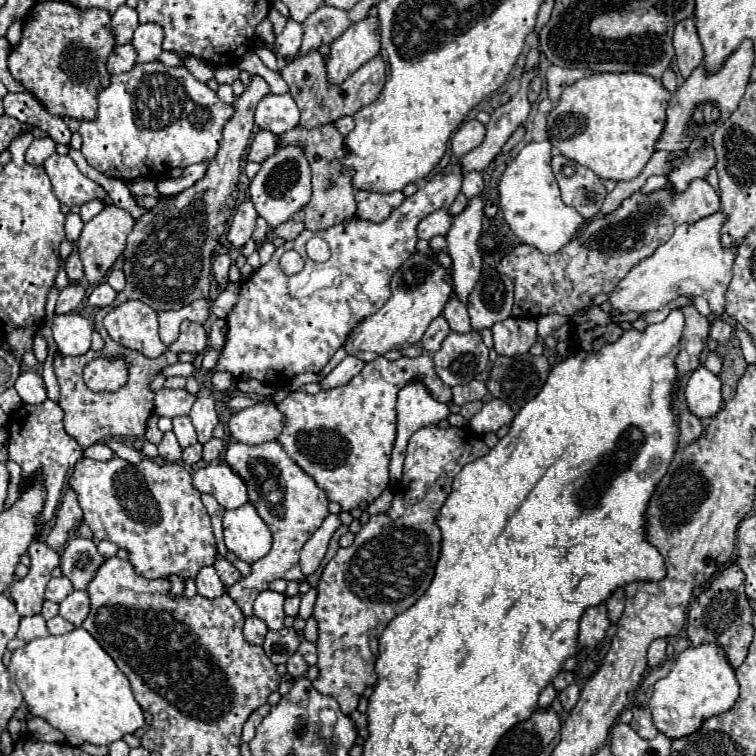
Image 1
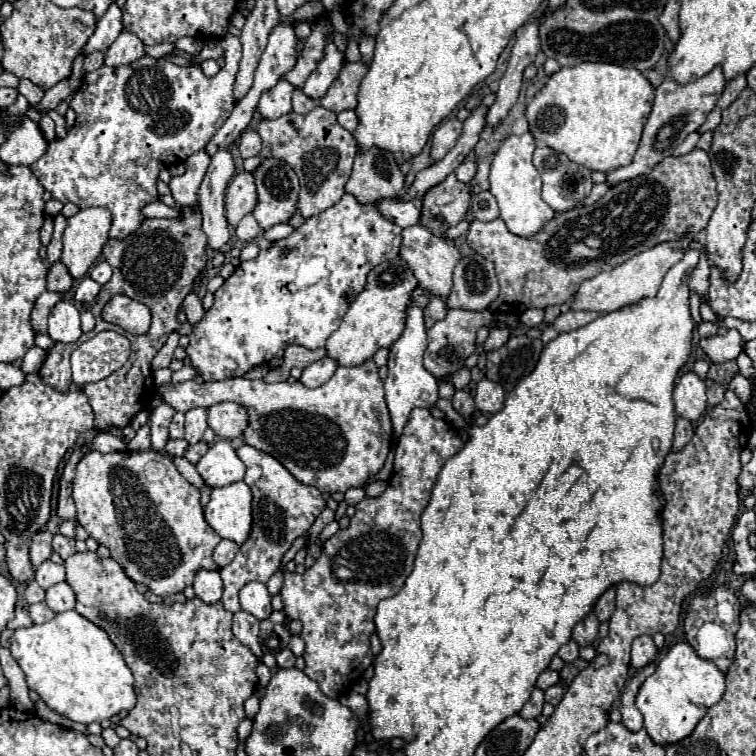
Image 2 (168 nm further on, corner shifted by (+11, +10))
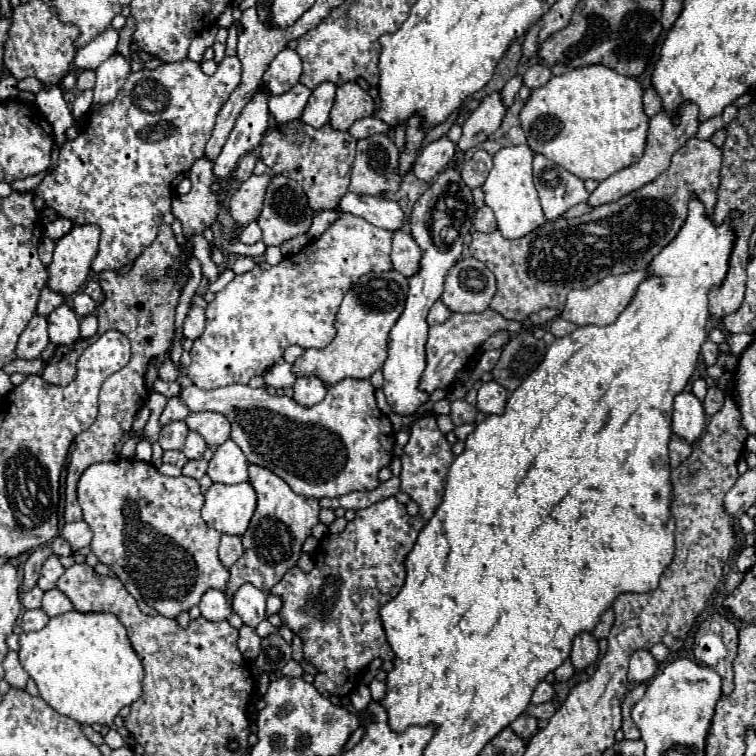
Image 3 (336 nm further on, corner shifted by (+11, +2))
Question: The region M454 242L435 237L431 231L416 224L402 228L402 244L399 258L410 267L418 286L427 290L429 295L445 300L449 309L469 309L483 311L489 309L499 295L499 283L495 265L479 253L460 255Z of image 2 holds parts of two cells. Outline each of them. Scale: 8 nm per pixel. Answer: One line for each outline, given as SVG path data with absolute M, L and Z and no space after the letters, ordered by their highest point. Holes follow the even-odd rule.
M416 224L402 228L402 244L399 258L402 258L410 267L418 281L418 286L427 290L431 296L437 295L446 300L450 294L454 268L461 258L458 250L454 242L435 237L431 231L425 229L422 225Z
M475 252L462 256L456 264L452 289L445 303L449 309L483 311L490 308L498 295L495 265Z

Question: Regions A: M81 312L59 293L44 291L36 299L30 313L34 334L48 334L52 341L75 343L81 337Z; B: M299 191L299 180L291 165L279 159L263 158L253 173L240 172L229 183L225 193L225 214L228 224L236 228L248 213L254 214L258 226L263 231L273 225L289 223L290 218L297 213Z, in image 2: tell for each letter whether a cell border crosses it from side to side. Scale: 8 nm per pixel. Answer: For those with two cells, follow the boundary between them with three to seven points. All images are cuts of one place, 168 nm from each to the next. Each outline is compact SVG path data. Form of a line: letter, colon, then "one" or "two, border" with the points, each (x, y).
A: two, border (61, 297), (53, 305), (47, 317), (47, 333)
B: two, border (253, 173), (257, 194), (257, 201), (252, 209), (253, 212)

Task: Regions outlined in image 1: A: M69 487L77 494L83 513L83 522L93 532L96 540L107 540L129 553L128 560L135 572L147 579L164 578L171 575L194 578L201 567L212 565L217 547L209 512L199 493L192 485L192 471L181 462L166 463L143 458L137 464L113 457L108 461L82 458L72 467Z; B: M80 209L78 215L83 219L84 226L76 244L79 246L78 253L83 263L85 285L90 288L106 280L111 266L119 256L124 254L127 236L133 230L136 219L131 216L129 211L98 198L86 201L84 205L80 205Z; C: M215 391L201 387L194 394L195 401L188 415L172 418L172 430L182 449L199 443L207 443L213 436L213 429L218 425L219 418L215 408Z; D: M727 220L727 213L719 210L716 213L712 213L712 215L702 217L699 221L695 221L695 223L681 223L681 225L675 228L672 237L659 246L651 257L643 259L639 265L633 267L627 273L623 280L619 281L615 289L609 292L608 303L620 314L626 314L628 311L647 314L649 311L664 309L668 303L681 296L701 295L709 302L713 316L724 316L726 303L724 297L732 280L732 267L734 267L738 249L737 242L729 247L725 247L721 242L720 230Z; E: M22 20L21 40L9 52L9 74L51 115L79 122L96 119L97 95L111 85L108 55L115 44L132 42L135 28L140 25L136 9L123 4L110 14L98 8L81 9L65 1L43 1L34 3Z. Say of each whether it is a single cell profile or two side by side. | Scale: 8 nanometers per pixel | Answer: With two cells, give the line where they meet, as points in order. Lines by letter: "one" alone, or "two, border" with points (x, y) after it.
A: one
B: two, border (107, 202), (95, 216), (84, 222)
C: two, border (187, 416), (191, 419), (198, 441)
D: one
E: two, border (112, 14), (110, 16), (110, 30), (116, 43)

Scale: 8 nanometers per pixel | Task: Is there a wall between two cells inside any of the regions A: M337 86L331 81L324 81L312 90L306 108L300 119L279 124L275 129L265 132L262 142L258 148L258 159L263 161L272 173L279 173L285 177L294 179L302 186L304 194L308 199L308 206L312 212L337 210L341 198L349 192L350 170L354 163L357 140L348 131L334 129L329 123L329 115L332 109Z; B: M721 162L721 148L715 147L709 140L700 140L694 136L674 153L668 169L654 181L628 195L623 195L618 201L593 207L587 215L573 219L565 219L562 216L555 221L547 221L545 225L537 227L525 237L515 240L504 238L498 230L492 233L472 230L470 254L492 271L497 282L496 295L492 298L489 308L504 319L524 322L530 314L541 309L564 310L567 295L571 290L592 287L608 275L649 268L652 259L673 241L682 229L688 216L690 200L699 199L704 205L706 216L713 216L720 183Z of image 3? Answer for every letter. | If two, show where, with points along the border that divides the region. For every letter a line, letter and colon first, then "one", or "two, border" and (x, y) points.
A: two, border (300, 118), (302, 121), (316, 127), (328, 122)
B: one

